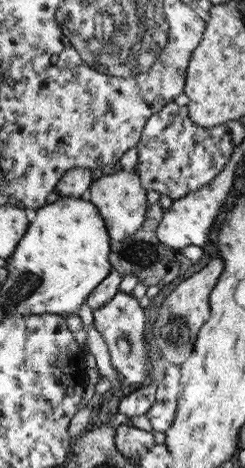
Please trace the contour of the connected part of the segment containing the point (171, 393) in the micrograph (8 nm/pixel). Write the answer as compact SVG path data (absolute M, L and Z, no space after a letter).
M168 364L165 377L157 384L154 403L145 414L154 432L164 433L176 418L180 378L178 365Z

